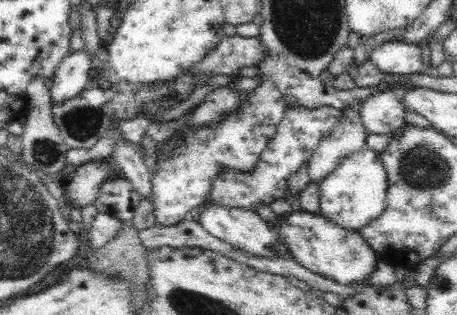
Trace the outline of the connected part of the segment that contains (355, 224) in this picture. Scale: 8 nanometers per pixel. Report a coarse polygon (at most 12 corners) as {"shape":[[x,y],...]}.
{"shape":[[376,151],[344,158],[318,184],[317,212],[357,231],[384,210]]}

